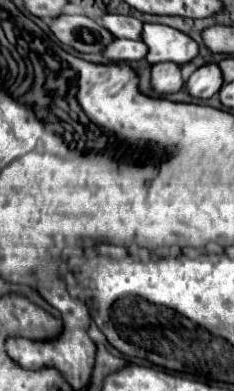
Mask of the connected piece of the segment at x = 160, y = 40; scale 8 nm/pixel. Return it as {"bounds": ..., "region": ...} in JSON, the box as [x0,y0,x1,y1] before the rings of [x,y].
{"bounds":[141,25,199,65],"region":[[[143,25],[141,41],[149,47],[145,61],[151,65],[163,61],[173,61],[177,65],[183,65],[191,61],[199,51],[193,39],[167,25]]]}

